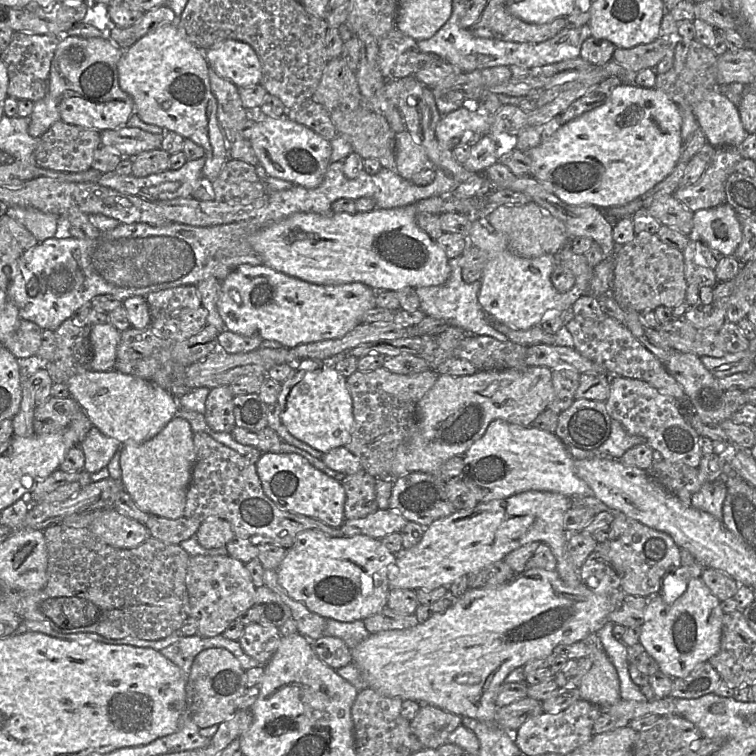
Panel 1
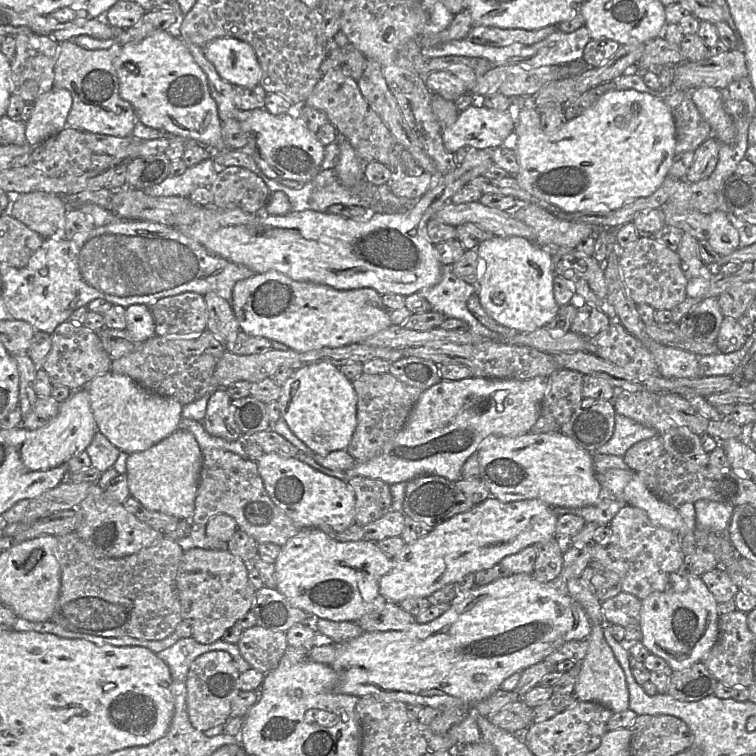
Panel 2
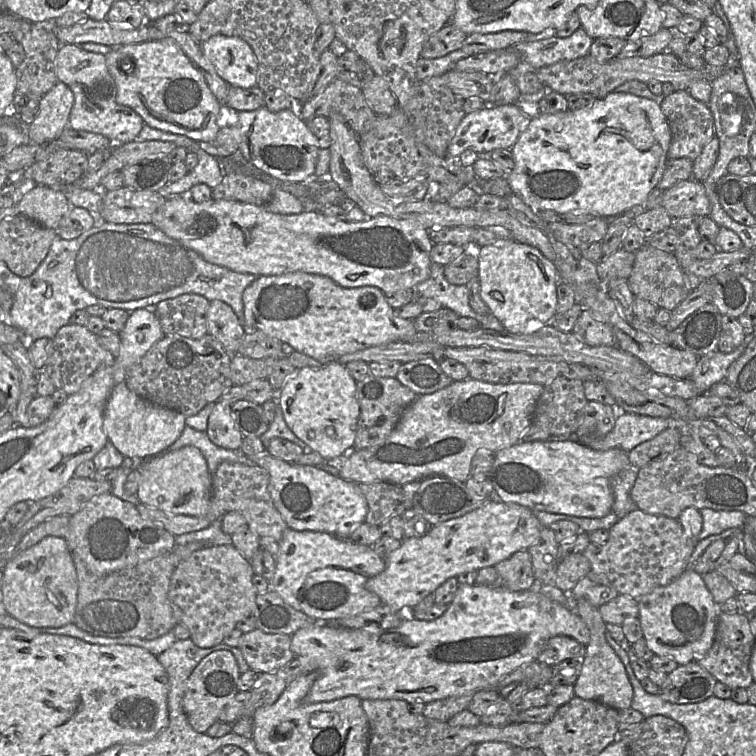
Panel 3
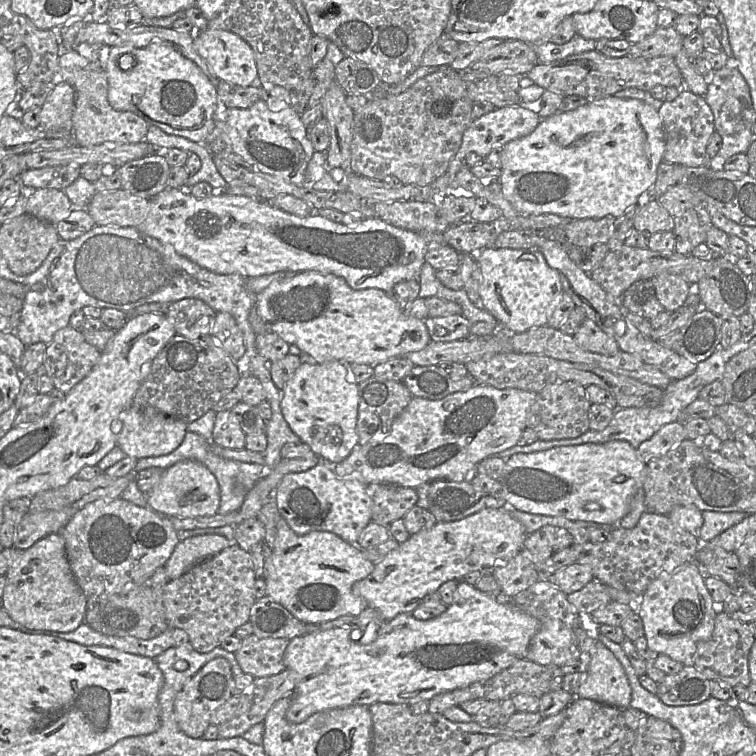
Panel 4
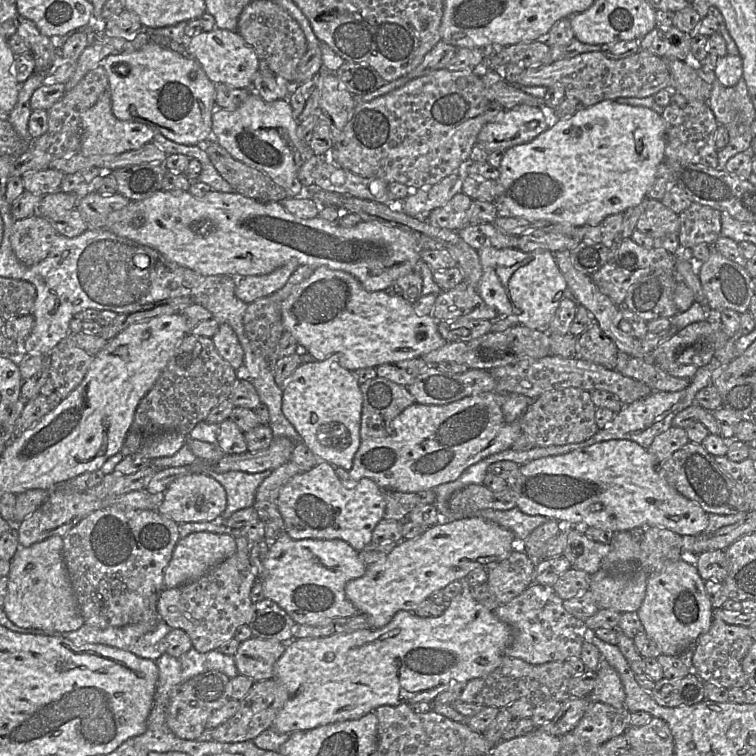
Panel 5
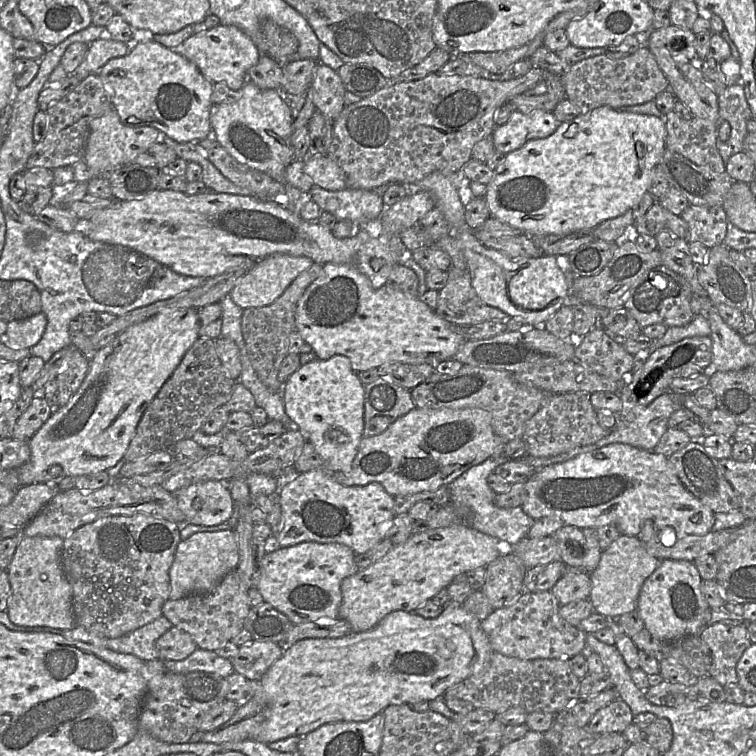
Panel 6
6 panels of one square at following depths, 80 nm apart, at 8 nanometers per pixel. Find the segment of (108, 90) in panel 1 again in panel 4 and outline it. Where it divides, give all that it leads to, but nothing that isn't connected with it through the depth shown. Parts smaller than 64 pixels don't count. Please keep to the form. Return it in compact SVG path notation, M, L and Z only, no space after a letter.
M59 47L56 85L66 82L75 90L75 108L72 116L74 144L89 147L102 143L135 144L145 140L149 123L130 111L117 111L108 101L108 82L106 72L98 65L99 60L91 61L81 56L76 49Z

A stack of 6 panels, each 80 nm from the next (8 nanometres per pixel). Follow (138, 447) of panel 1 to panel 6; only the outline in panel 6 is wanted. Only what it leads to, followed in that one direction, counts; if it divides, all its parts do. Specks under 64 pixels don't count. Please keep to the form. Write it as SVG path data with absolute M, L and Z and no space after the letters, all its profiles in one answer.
M220 481L192 484L173 494L190 524L216 526L226 523L233 514L234 501Z

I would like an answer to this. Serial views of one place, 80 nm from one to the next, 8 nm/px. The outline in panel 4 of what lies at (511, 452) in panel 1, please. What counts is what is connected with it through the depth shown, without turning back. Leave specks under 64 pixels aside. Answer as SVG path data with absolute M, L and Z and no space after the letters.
M615 440L514 454L506 460L499 482L511 509L617 525L630 511L631 500L643 487L645 477L646 464L639 459L636 449L626 441Z

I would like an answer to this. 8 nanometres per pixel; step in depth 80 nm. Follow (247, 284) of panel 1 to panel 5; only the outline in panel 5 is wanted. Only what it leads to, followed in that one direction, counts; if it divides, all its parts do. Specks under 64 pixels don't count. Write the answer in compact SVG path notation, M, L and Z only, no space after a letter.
M325 266L314 269L284 300L282 323L316 360L337 357L350 371L422 358L447 343L432 315L420 316L404 298L386 290L368 291L353 275Z

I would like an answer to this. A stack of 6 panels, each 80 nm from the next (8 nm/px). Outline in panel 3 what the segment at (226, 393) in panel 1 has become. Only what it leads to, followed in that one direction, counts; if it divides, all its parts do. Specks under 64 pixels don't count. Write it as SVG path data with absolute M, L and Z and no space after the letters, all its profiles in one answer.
M215 402L208 418L206 433L215 445L236 450L241 448L244 436L236 425L231 409L228 403Z

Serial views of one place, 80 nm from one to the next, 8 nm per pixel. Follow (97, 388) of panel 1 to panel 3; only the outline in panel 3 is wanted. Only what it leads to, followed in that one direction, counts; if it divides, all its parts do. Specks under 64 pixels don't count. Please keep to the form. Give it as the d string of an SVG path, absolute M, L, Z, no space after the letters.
M125 382L117 384L106 402L103 430L118 451L125 457L148 459L167 452L181 436L186 417L174 410L155 405L131 391Z

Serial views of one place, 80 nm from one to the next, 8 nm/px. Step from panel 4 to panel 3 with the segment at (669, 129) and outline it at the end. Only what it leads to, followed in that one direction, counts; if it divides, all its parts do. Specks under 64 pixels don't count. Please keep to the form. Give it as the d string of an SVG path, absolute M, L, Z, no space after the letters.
M681 90L666 96L660 106L671 131L668 159L689 158L694 161L715 136L714 118L708 105L693 98L687 90Z

